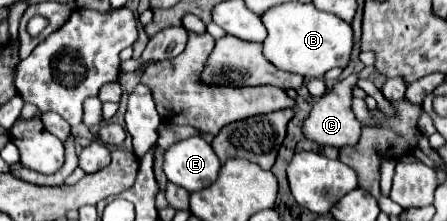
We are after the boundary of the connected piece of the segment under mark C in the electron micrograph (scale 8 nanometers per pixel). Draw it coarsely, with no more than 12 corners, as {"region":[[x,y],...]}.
{"region":[[357,74],[337,82],[303,122],[319,146],[351,146],[361,124],[351,110]]}

